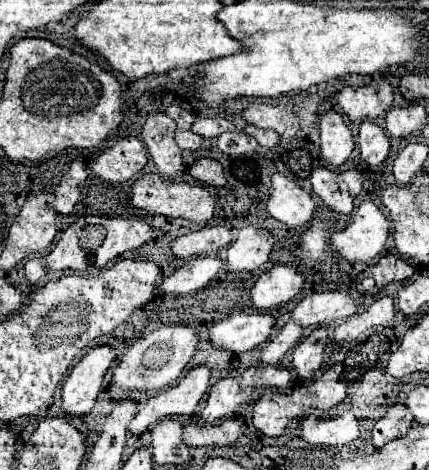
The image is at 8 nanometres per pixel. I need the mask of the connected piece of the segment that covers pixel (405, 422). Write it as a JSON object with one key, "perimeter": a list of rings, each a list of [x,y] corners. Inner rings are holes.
{"perimeter":[[[394,405],[374,427],[372,431],[372,443],[376,449],[386,445],[392,439],[400,439],[410,427],[412,427],[412,415],[406,409],[406,405]]]}

